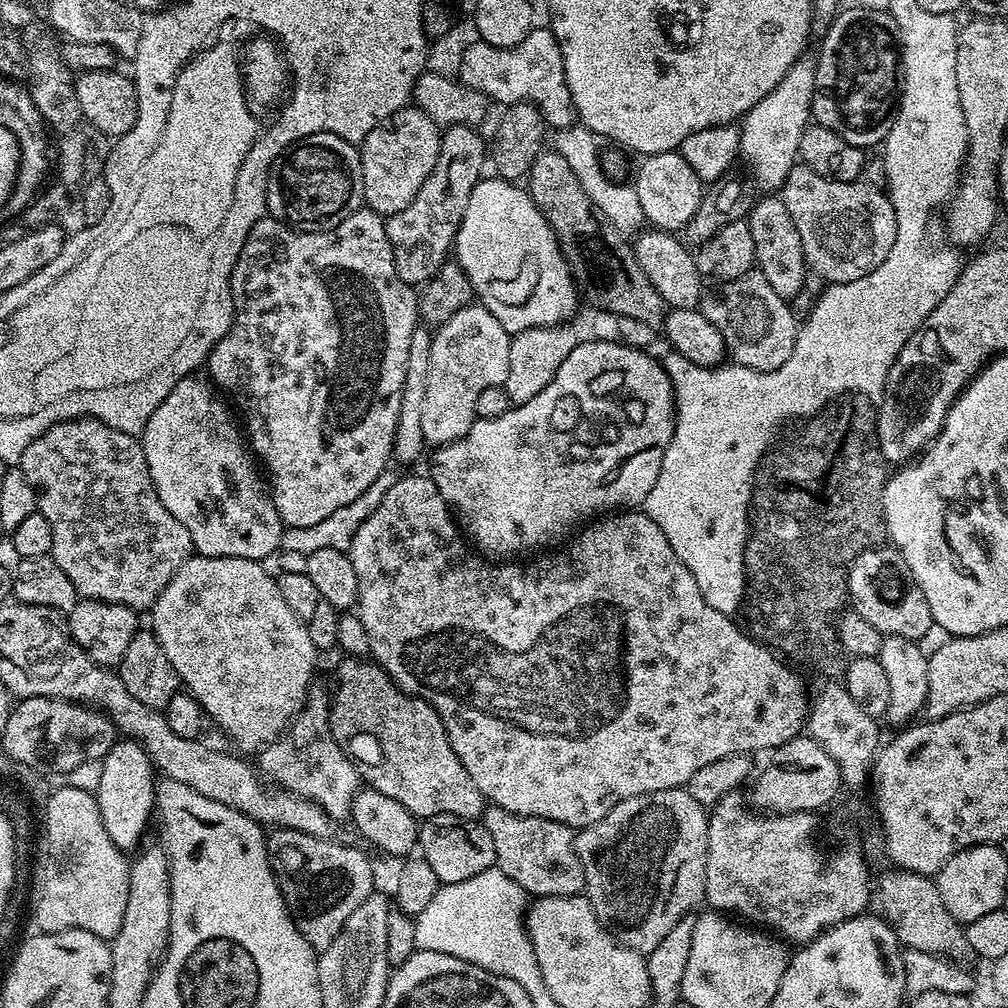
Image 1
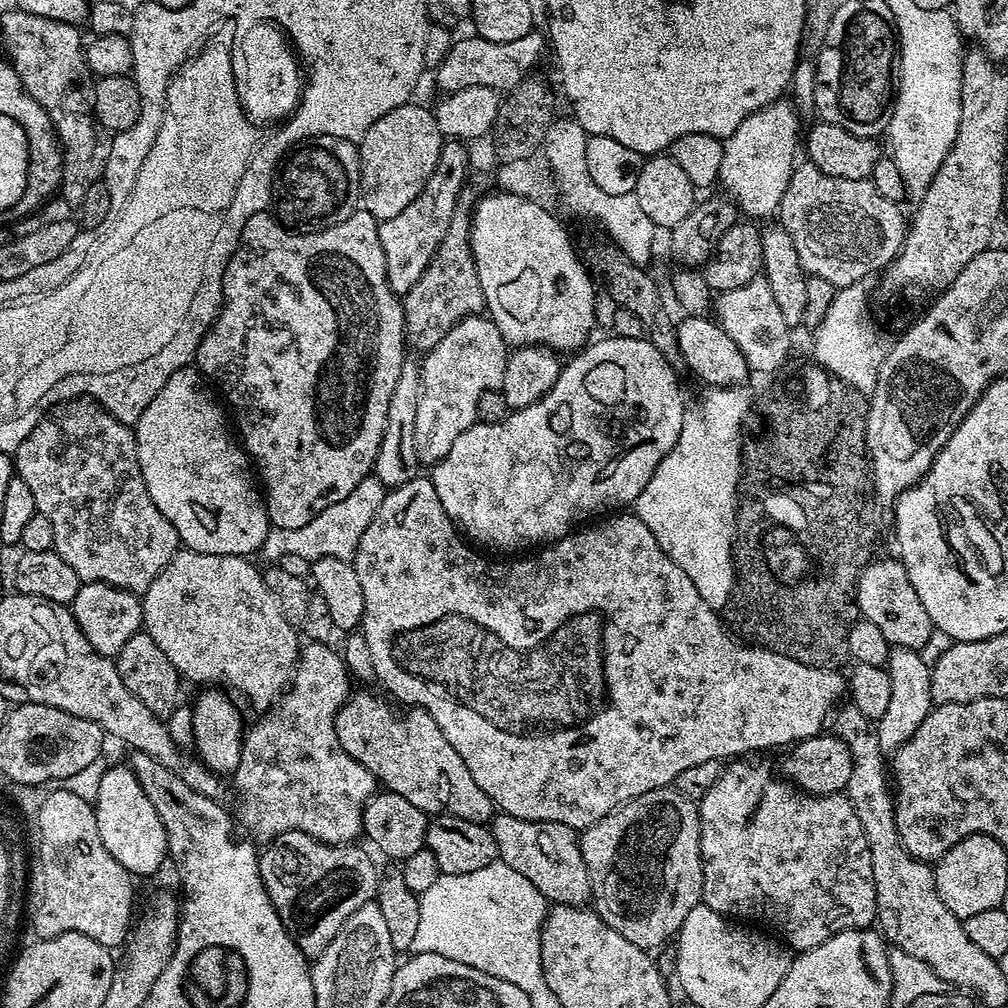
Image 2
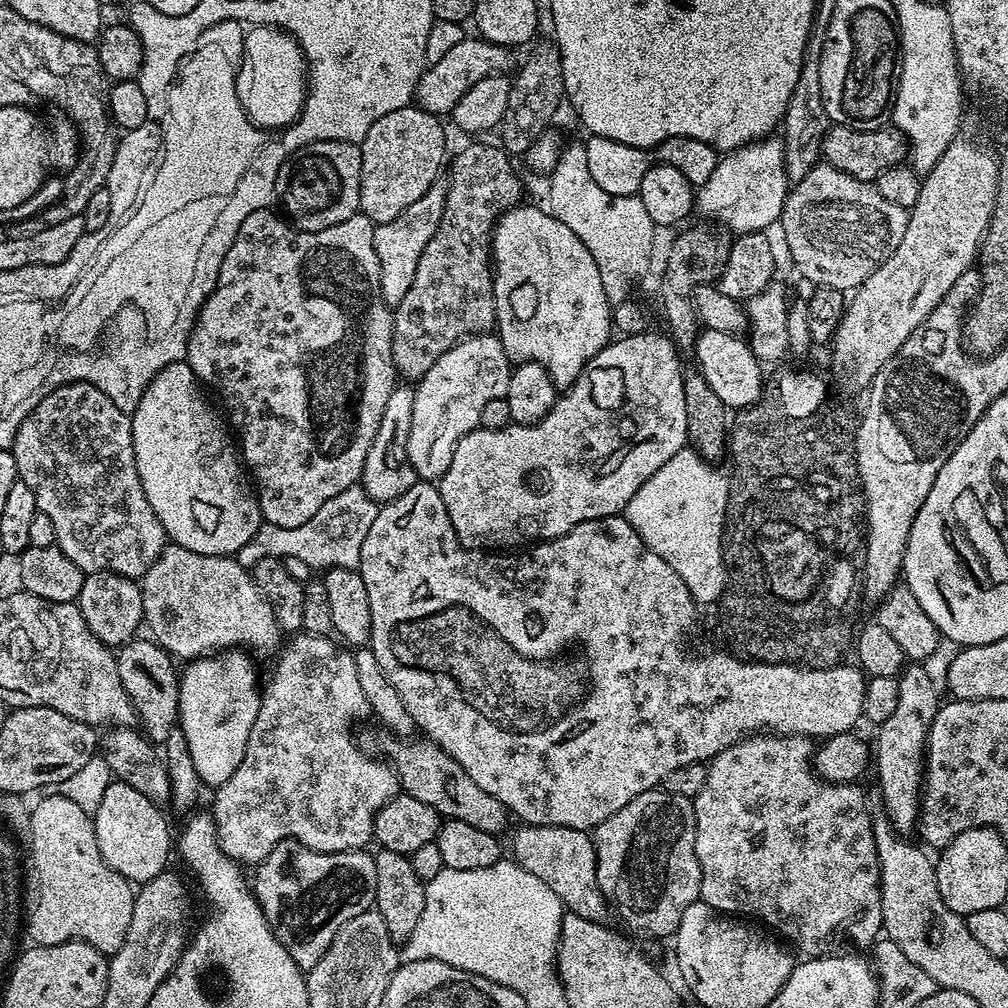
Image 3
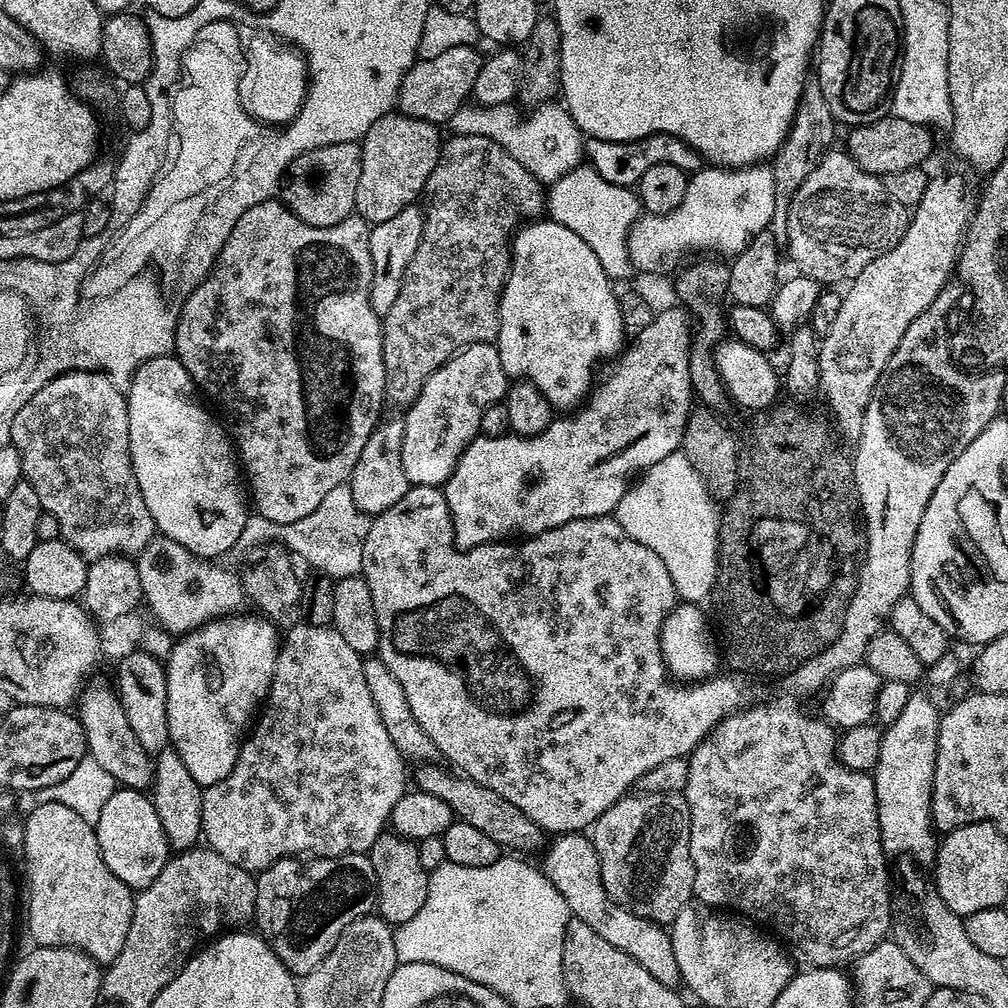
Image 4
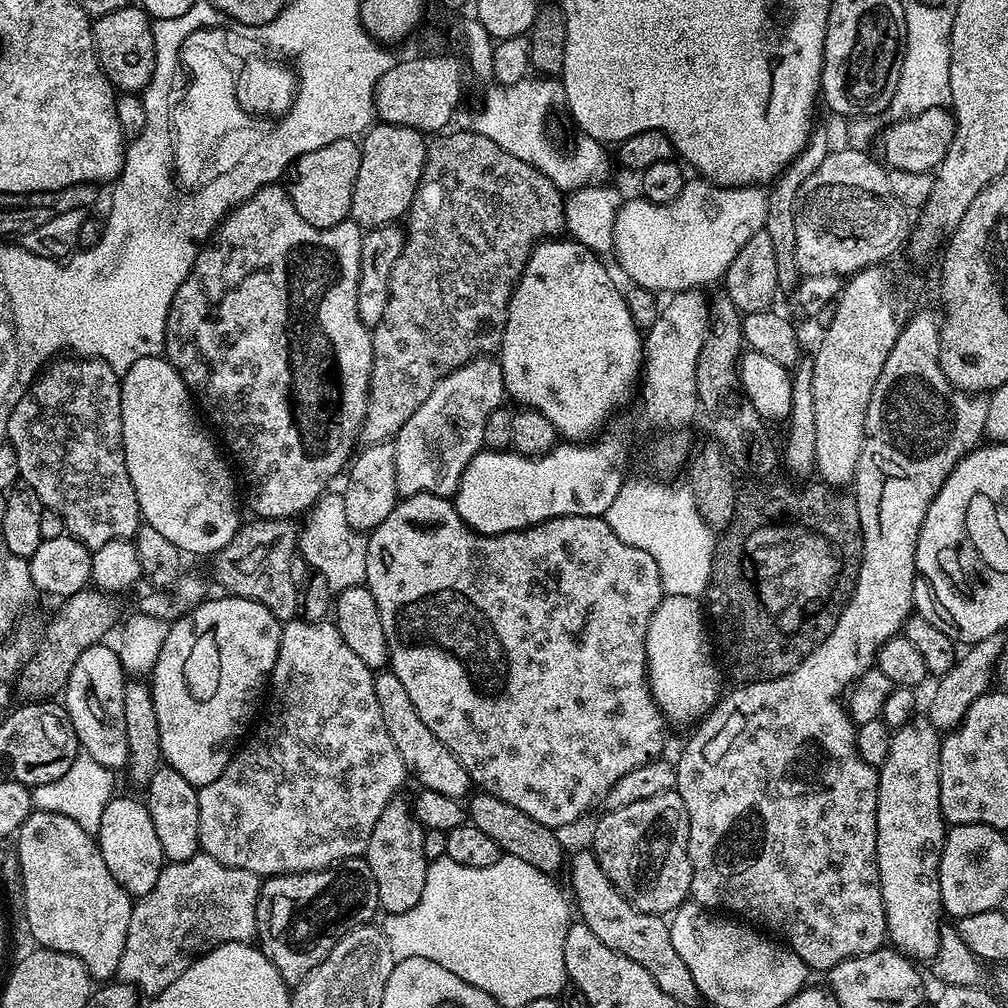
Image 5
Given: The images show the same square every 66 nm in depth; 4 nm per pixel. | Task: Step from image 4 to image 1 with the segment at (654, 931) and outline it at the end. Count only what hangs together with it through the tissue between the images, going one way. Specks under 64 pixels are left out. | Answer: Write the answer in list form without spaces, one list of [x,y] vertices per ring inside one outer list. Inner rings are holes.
[[[495,806],[484,809],[482,823],[494,838],[495,867],[514,878],[529,897],[578,896],[584,890],[584,871],[576,853],[573,829],[537,816],[519,816]]]

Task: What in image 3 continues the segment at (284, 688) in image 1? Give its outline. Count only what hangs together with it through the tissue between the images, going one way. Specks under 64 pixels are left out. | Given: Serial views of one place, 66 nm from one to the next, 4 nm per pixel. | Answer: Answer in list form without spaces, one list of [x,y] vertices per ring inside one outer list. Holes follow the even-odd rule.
[[[168,542],[165,543],[162,554],[158,554],[158,558],[150,566],[150,570],[146,570],[139,586],[144,607],[143,623],[146,628],[148,624],[149,630],[152,631],[149,632],[151,639],[164,647],[177,661],[187,662],[196,660],[199,656],[236,649],[247,650],[260,657],[267,652],[275,653],[281,647],[280,624],[274,618],[270,602],[266,602],[253,573],[231,556],[194,554],[194,550],[186,550]]]

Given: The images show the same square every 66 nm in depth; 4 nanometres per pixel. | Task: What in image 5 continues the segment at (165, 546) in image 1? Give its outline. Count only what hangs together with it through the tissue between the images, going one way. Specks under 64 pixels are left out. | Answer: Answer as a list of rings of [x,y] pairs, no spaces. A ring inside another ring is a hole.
[[[56,358],[51,361],[41,371],[40,375],[32,381],[32,384],[24,391],[22,398],[18,402],[18,406],[14,406],[14,410],[10,414],[8,419],[8,430],[6,433],[7,443],[11,444],[14,454],[18,454],[18,470],[20,471],[20,480],[29,488],[34,490],[34,494],[38,494],[38,498],[42,498],[45,508],[54,510],[62,518],[64,523],[64,530],[67,535],[73,536],[75,540],[81,540],[87,548],[98,549],[102,546],[106,546],[106,542],[111,540],[132,540],[136,533],[140,531],[140,526],[142,523],[142,517],[140,515],[140,507],[138,506],[138,498],[134,494],[134,482],[130,482],[130,470],[126,470],[126,454],[124,453],[124,443],[122,442],[122,406],[120,405],[120,381],[121,377],[117,374],[111,366],[109,366],[104,360],[97,360],[95,358],[68,358],[72,360],[60,360],[64,358]]]

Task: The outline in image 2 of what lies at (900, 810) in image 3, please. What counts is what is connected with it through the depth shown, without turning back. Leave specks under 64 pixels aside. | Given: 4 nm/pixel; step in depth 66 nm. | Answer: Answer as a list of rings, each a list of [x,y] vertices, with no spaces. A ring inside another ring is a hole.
[[[892,648],[888,654],[886,665],[890,676],[891,697],[887,704],[886,714],[875,721],[874,727],[880,739],[880,748],[886,754],[895,753],[912,737],[914,730],[922,726],[922,722],[932,712],[932,669],[929,661],[924,661],[915,648]]]

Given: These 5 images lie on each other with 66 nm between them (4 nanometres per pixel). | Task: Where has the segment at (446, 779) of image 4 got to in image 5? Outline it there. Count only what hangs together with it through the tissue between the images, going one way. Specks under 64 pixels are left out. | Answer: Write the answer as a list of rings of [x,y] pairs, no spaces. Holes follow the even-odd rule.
[[[480,790],[467,801],[466,816],[470,823],[482,830],[482,834],[498,842],[501,853],[522,858],[522,862],[530,862],[530,866],[539,872],[556,874],[560,867],[560,871],[565,867],[566,852],[564,856],[564,848],[556,837],[559,836],[557,829],[542,826],[542,822],[534,822],[534,818],[530,818],[530,814],[522,814],[518,806],[510,806],[502,802],[502,798]]]

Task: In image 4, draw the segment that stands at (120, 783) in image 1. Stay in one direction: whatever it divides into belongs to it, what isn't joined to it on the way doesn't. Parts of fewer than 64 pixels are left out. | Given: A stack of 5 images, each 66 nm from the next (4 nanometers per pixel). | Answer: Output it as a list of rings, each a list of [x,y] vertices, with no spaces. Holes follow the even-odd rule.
[[[117,787],[116,792],[106,798],[106,806],[102,806],[102,814],[98,814],[94,827],[102,850],[102,862],[106,862],[106,866],[110,866],[110,874],[114,874],[114,878],[122,878],[128,888],[139,890],[150,886],[150,882],[162,874],[162,866],[166,866],[170,855],[168,839],[162,830],[162,822],[158,822],[158,810],[154,810],[151,799],[141,789]]]

